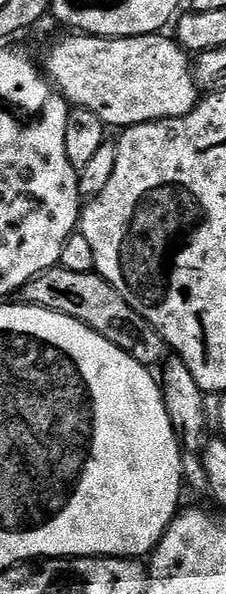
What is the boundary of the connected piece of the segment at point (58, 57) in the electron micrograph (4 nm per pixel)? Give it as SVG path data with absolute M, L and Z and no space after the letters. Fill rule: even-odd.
M154 33L145 37L89 37L87 35L68 35L65 41L58 42L49 51L48 58L42 61L42 69L48 80L52 82L56 92L68 102L69 106L92 111L94 115L98 115L98 119L104 121L105 126L112 127L112 125L120 125L119 127L131 127L141 125L142 123L150 123L151 121L181 117L182 115L186 115L191 109L196 108L198 104L196 80L192 78L189 54L180 45L176 44L171 36L164 36L168 35L157 35Z

